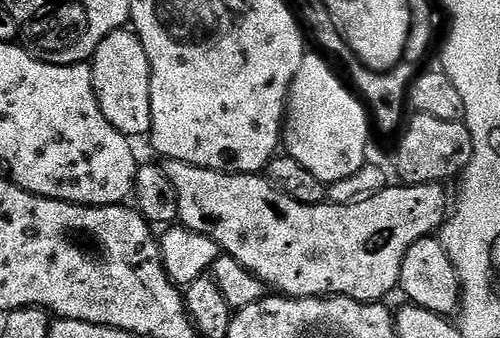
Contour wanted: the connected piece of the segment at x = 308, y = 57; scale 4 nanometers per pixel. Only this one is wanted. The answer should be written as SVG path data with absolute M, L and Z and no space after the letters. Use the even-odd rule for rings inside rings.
M305 54L288 90L282 147L302 169L310 169L318 181L331 185L358 173L368 155L370 116L361 100L332 72L320 55Z

